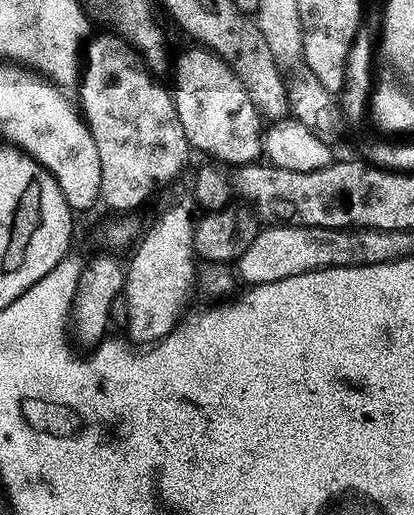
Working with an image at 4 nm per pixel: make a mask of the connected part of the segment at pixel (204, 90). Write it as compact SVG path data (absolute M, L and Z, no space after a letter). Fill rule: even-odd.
M192 46L177 60L175 57L174 68L175 64L176 88L171 89L172 101L176 103L189 145L195 151L197 148L212 155L209 157L213 161L224 166L257 163L264 150L262 117L232 68L215 52L199 46Z

